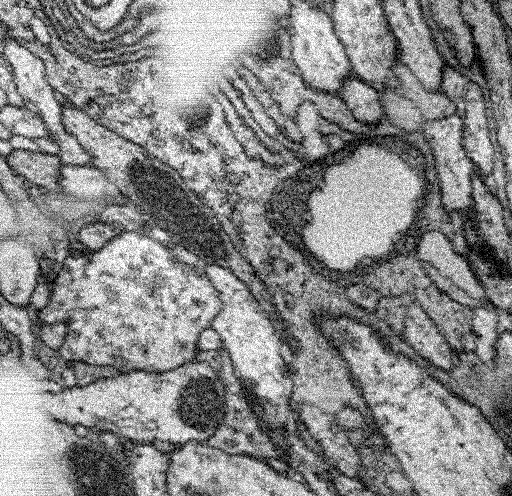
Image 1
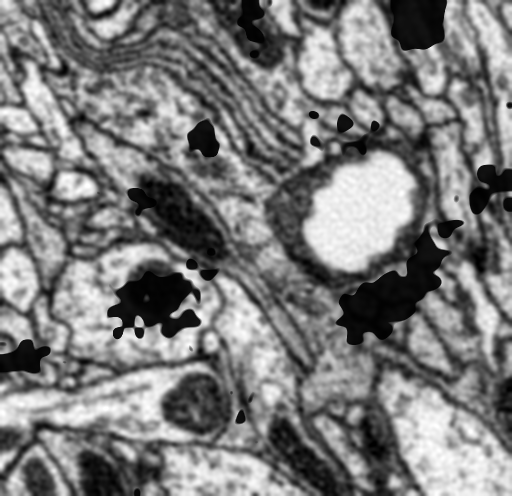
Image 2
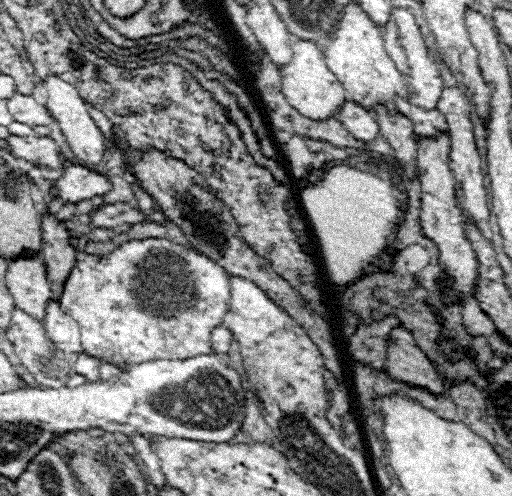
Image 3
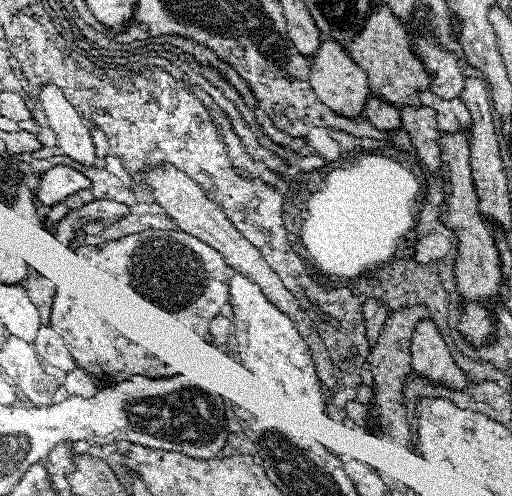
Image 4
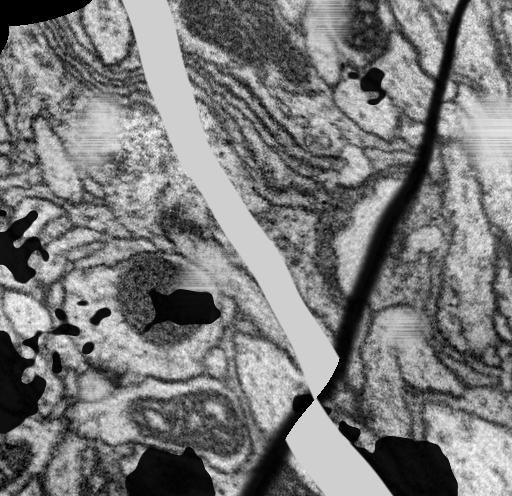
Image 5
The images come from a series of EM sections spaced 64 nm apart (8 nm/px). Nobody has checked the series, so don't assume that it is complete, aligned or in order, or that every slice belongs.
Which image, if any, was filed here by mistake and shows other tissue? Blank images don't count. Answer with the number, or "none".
none

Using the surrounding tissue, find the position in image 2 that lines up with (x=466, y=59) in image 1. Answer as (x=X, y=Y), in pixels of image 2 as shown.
(x=466, y=59)

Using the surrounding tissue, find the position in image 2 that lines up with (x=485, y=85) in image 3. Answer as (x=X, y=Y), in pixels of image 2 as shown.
(x=495, y=81)

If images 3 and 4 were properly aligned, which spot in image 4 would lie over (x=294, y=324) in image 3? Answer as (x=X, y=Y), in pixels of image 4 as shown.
(x=283, y=316)

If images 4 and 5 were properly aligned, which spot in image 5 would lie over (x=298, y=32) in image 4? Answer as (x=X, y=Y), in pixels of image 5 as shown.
(x=314, y=47)

